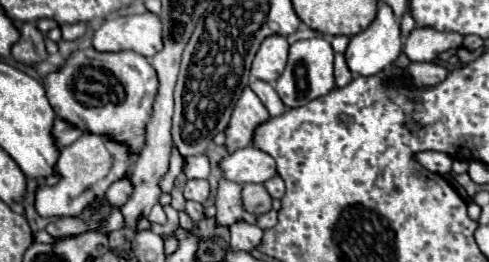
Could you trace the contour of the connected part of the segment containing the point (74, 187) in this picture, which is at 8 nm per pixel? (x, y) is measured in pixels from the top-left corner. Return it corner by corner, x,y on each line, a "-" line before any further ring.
82,135
76,143
62,147
54,175
58,177
58,183
48,185
46,181
40,181
36,189
36,211
40,217
76,217
80,215
96,197
102,197
108,187
124,177
130,169
130,165
136,161
136,155
132,155
124,145
110,141
104,135

